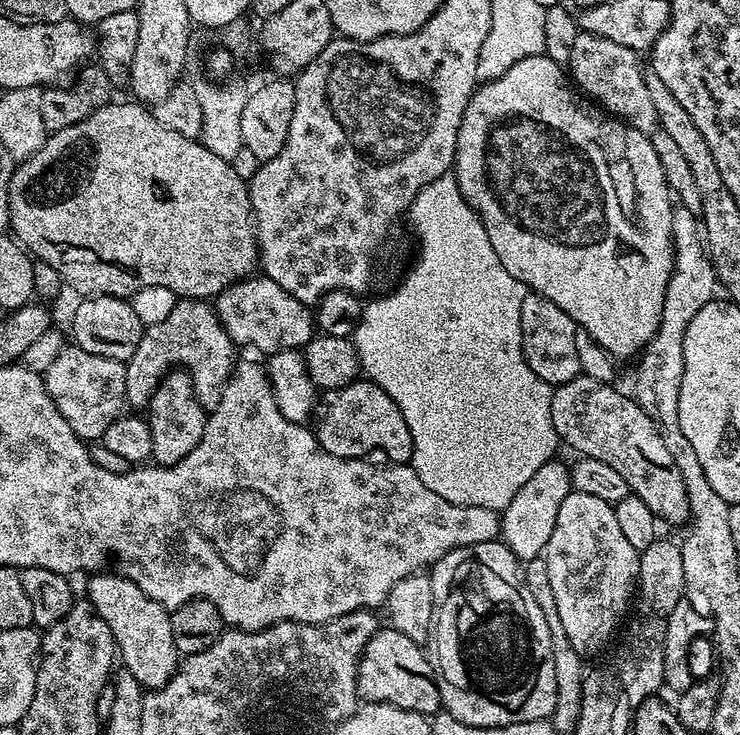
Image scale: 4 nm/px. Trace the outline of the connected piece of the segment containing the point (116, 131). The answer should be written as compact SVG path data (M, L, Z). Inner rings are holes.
M139 102L116 103L106 103L98 110L94 110L94 114L82 118L82 122L74 122L74 126L66 126L66 130L51 133L42 150L38 150L38 154L17 163L8 187L10 206L8 223L15 239L19 240L35 259L50 262L50 266L58 270L65 285L69 289L81 292L79 295L84 298L90 296L132 298L135 292L160 287L173 292L173 297L176 298L208 300L219 296L220 292L230 285L253 275L258 268L258 249L256 225L252 219L252 203L245 177L236 171L229 161L218 158L218 154L210 151L199 139L191 140L178 134L178 130L170 130L170 126L162 126L162 122L158 122L156 115L145 105Z

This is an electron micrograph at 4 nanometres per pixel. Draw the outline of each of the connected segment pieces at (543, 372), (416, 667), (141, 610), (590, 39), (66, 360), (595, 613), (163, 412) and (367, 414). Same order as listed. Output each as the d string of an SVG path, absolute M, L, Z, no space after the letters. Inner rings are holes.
M529 294L520 302L520 321L524 357L530 370L534 370L534 374L538 374L542 382L555 386L570 382L575 376L581 375L575 342L577 326L570 314L566 314L557 304L544 296Z
M391 626L381 627L370 642L366 642L358 666L356 694L365 704L389 704L402 710L414 710L429 718L442 708L440 685L429 653Z
M117 572L93 573L87 580L86 598L110 627L117 655L125 671L134 675L147 691L161 688L179 668L180 655L174 646L171 611L155 602L133 580Z
M580 32L578 38L574 38L566 68L571 83L587 99L603 108L608 115L623 120L634 130L651 134L658 127L656 111L646 86L646 68L640 65L640 60L637 52L626 46L618 46L618 42L610 42L610 38L598 38L589 32Z
M65 346L50 368L42 373L44 385L58 406L58 414L70 422L70 430L85 442L96 442L126 412L126 370L118 360L102 358L75 346Z
M575 490L569 492L562 506L558 506L554 534L550 534L550 542L544 549L542 558L546 566L550 566L550 572L566 568L568 572L572 570L578 580L580 576L588 580L588 586L556 586L554 602L558 605L558 618L562 618L562 626L566 629L566 638L570 638L570 646L574 646L574 650L581 654L598 651L612 635L617 635L622 621L629 615L628 603L631 600L633 603L640 575L640 553L636 552L634 546L630 546L630 542L622 535L618 518L614 518L613 505L602 498L594 498L594 494L582 494Z
M173 370L166 373L156 393L152 395L152 401L148 403L146 419L152 435L152 456L157 465L176 464L186 458L194 446L198 446L208 417L198 402L196 391L192 389L192 378L187 372Z
M357 378L341 389L325 391L314 409L318 419L314 431L318 442L330 454L345 458L364 458L377 448L385 452L394 464L408 464L412 458L412 439L402 418L402 410L377 384L367 378ZM320 416L320 421L319 420Z

